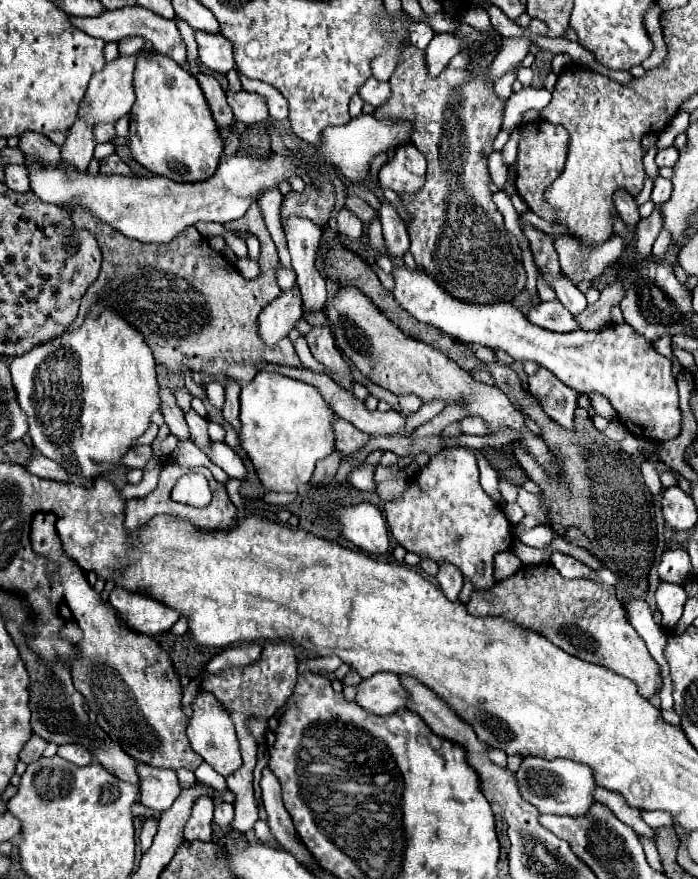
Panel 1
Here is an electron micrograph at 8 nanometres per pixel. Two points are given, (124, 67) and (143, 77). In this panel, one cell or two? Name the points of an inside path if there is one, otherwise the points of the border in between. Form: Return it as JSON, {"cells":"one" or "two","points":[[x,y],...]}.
{"cells":"two","points":[[129,115],[135,102],[133,77],[135,69],[137,69],[138,60],[140,58],[148,58],[152,51]]}

